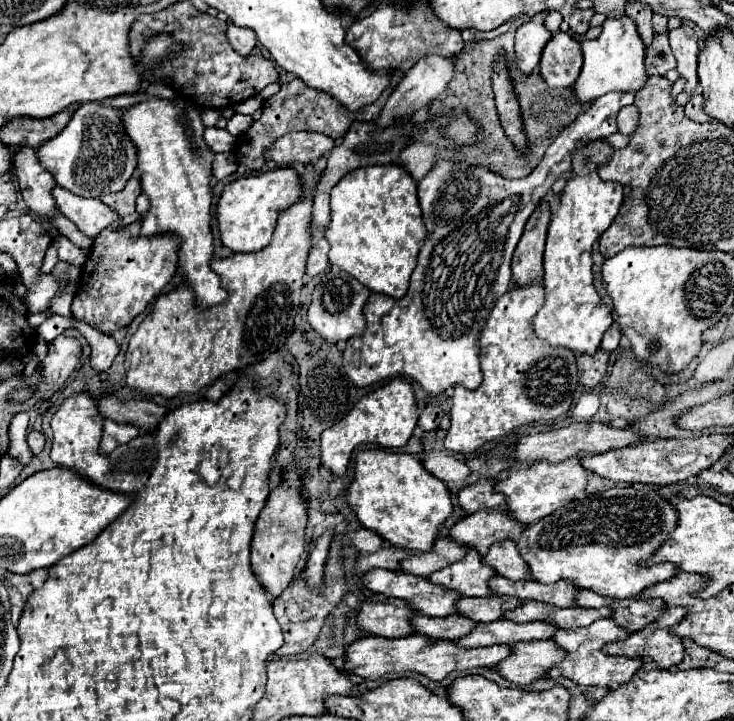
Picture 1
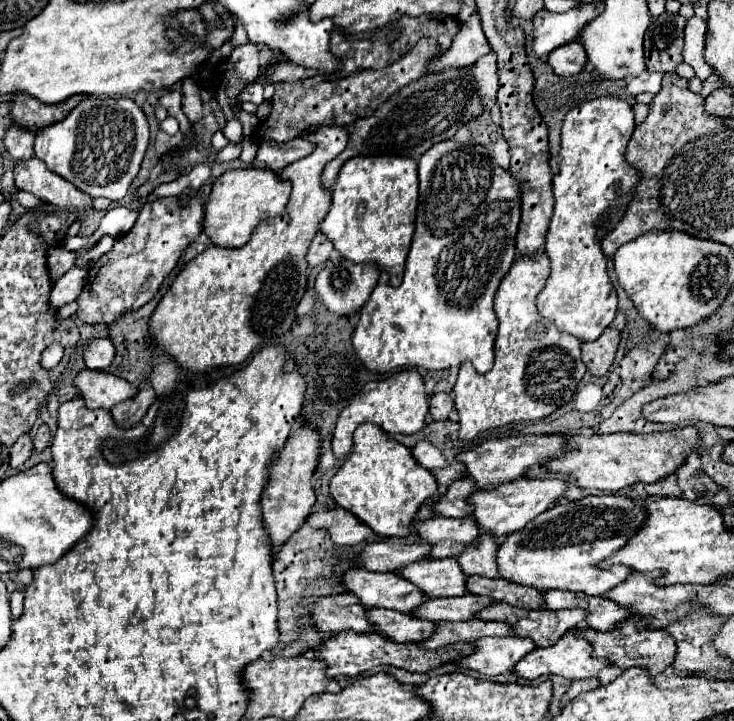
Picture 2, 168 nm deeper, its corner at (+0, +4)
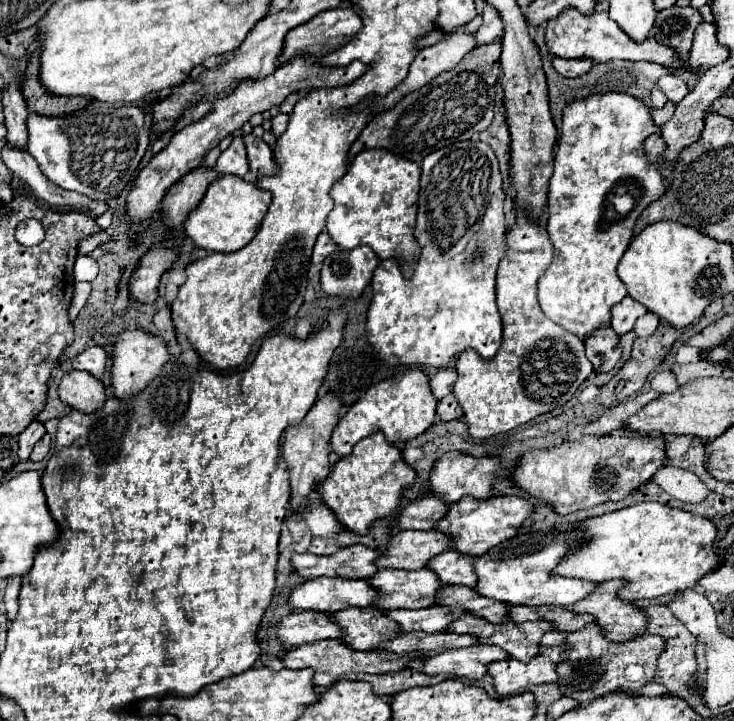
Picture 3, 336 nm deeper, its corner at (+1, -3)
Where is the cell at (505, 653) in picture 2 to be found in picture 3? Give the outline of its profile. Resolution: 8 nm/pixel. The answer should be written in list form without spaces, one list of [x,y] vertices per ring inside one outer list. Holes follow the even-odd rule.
[[[474,644],[468,648],[458,648],[458,650],[446,650],[434,656],[428,656],[424,660],[424,666],[420,672],[424,674],[452,674],[458,678],[468,678],[468,680],[478,680],[486,674],[488,662],[496,660],[506,660],[508,654],[500,650],[498,646],[482,646]]]

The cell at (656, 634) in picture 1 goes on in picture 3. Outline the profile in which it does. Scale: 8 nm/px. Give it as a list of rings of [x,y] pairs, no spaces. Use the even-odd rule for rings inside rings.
[[[588,624],[588,638],[584,642],[574,642],[562,654],[562,662],[556,666],[558,688],[562,696],[574,698],[580,704],[596,700],[596,696],[606,696],[612,692],[636,692],[652,680],[656,658],[664,648],[664,640],[654,634],[642,634],[626,642],[608,642],[596,624]]]

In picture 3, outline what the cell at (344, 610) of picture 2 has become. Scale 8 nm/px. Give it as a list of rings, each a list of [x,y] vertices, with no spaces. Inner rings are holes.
[[[292,612],[276,626],[276,638],[286,646],[300,646],[324,638],[340,638],[342,630],[330,622],[328,614],[320,612]]]

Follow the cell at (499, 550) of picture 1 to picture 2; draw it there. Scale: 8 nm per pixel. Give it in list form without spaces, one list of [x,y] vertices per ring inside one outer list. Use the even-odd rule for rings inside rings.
[[[491,531],[481,533],[479,543],[469,545],[459,561],[461,561],[461,569],[467,575],[485,575],[485,577],[499,577],[499,567],[497,567],[497,549],[499,543],[495,541],[495,535]]]

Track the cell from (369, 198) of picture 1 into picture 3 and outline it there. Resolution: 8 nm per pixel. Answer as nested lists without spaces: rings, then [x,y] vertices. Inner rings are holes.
[[[362,150],[348,172],[332,186],[330,196],[334,208],[326,218],[326,230],[340,248],[370,246],[380,260],[396,258],[404,276],[410,276],[420,256],[420,246],[414,238],[420,192],[420,166],[404,160],[388,150]]]

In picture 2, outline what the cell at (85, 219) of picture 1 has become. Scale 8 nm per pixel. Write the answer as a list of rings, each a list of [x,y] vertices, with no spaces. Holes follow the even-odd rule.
[[[37,157],[29,159],[27,163],[15,165],[15,185],[17,189],[29,191],[35,197],[51,205],[57,205],[61,209],[67,207],[75,207],[83,211],[93,209],[93,199],[89,195],[77,191],[77,187],[73,187],[69,181],[61,179],[59,175],[53,175],[53,171],[49,171],[45,163],[41,163]]]

